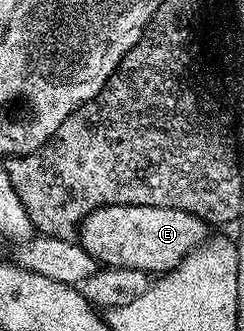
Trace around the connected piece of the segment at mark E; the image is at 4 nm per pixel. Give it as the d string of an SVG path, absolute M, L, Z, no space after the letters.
M110 205L96 207L80 223L78 242L94 257L97 264L105 267L138 269L148 272L149 276L159 277L165 271L173 271L191 253L209 242L209 224L182 209L166 209L154 205Z

